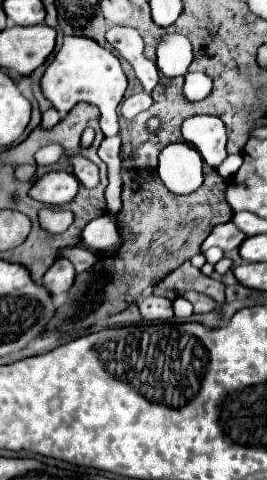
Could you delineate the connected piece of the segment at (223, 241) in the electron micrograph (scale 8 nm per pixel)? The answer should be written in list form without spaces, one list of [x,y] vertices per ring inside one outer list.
[[[224,223],[224,225],[216,225],[210,235],[204,239],[204,243],[200,245],[200,251],[208,251],[210,247],[220,247],[224,251],[232,251],[236,247],[240,247],[240,243],[246,239],[246,235],[242,231],[236,229],[234,223]]]

